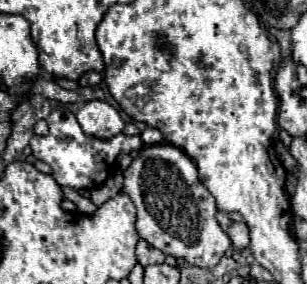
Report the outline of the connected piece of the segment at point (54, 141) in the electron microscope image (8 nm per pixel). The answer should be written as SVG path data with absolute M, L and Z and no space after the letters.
M53 109L49 113L49 117L45 119L49 125L49 135L39 137L35 135L31 139L31 149L35 159L51 165L53 169L53 177L59 185L67 185L73 189L93 189L97 185L101 185L107 175L109 175L109 167L115 161L115 155L119 153L131 153L131 151L139 151L143 147L141 135L115 135L113 139L97 139L97 137L87 137L83 133L83 129L79 127L75 115L69 109Z

